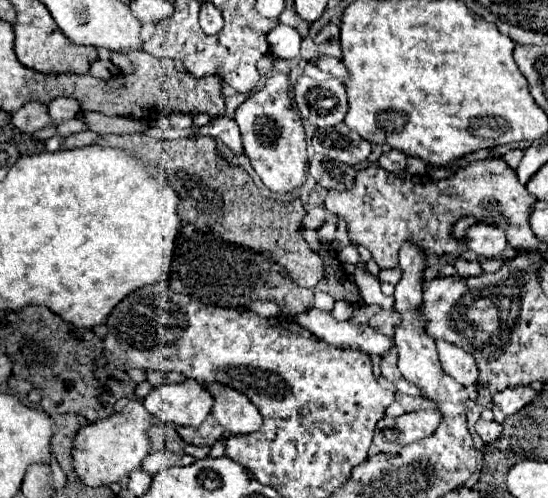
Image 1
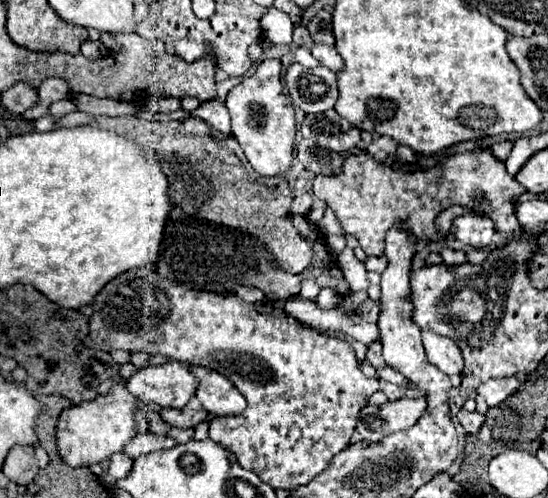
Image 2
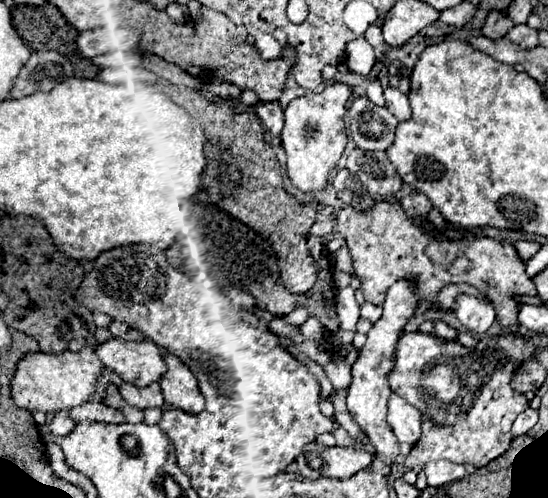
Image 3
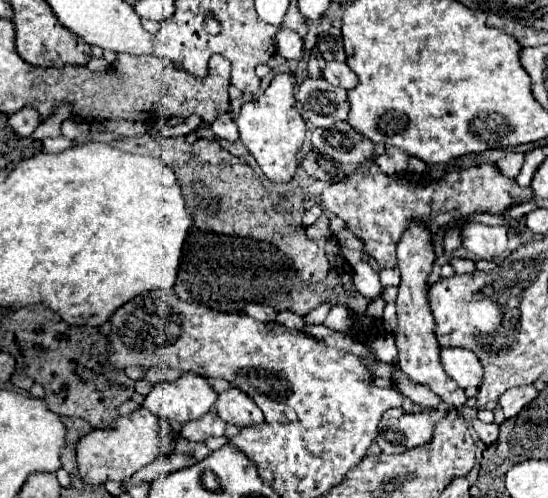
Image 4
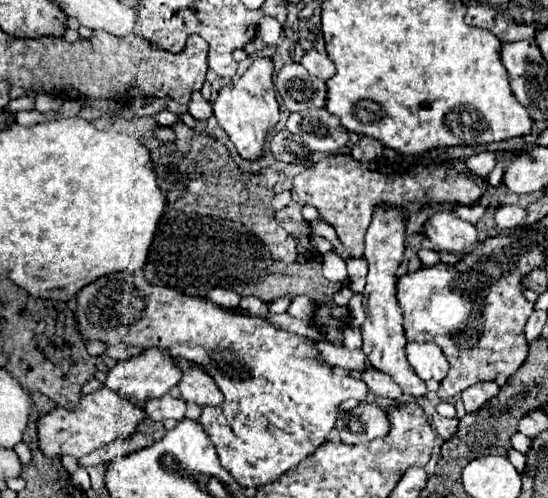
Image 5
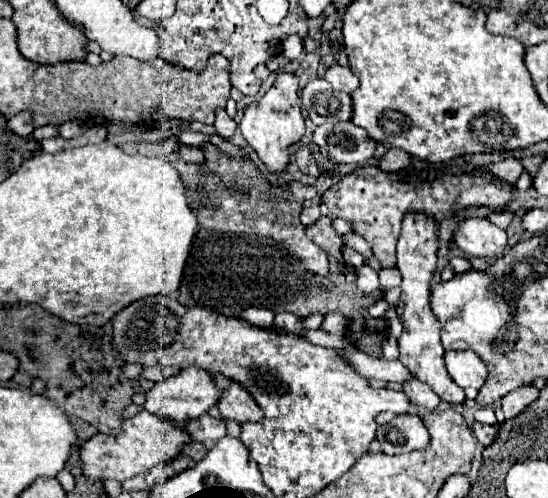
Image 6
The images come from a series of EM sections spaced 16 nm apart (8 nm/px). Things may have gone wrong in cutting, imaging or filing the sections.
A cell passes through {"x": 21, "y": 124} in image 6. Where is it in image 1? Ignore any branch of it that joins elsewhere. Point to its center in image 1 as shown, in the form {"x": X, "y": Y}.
{"x": 32, "y": 117}

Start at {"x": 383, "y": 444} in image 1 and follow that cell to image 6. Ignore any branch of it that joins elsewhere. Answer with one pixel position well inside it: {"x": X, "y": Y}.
{"x": 406, "y": 434}

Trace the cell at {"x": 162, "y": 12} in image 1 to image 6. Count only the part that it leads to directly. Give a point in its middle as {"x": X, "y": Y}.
{"x": 159, "y": 6}

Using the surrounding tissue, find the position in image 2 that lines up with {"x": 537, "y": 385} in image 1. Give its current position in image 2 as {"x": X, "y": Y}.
{"x": 521, "y": 376}

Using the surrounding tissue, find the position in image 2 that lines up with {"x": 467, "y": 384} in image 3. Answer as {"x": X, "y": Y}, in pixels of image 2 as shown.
{"x": 491, "y": 298}

